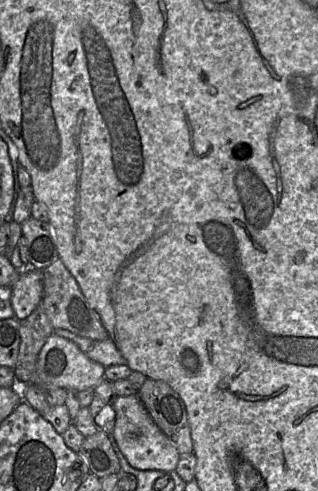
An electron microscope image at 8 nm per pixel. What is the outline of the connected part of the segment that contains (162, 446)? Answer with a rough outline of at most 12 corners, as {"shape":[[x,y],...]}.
{"shape":[[138,395],[118,396],[111,435],[138,470],[175,471],[181,454]]}

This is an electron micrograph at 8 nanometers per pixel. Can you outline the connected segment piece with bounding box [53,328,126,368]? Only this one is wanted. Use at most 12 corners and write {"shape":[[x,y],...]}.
{"shape":[[66,329],[53,334],[74,342],[91,360],[105,368],[125,365],[112,339],[95,341]]}

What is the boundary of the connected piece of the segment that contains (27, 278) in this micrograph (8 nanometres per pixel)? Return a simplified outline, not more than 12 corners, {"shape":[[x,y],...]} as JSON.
{"shape":[[26,268],[11,287],[15,318],[41,303],[43,270]]}

